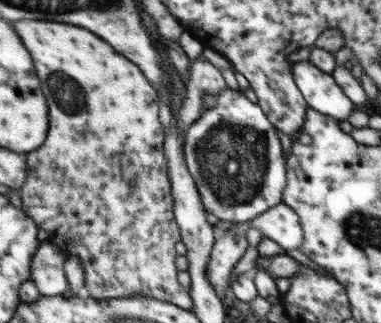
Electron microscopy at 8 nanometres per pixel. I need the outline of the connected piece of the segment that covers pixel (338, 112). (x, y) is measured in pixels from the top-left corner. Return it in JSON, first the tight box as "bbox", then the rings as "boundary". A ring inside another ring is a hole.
{"bbox":[293,62,355,121],"boundary":[[[311,62],[293,64],[293,78],[309,107],[339,121],[348,120],[355,110],[341,85]]]}

